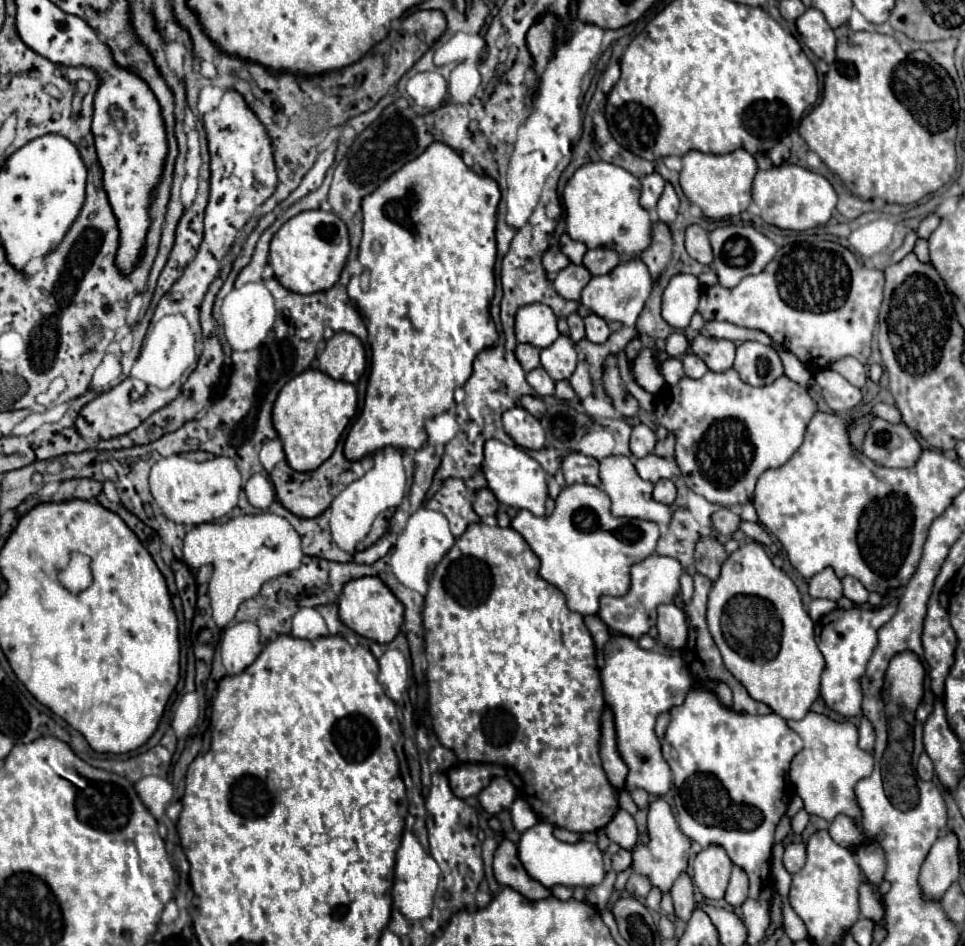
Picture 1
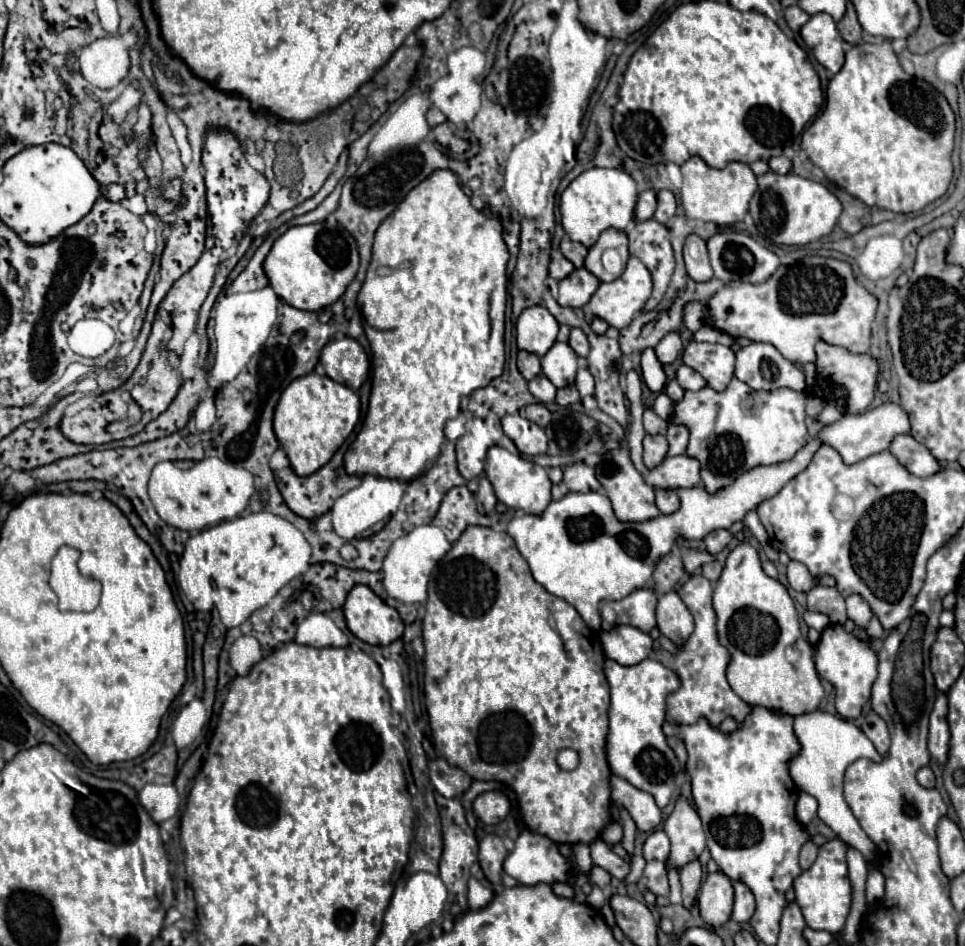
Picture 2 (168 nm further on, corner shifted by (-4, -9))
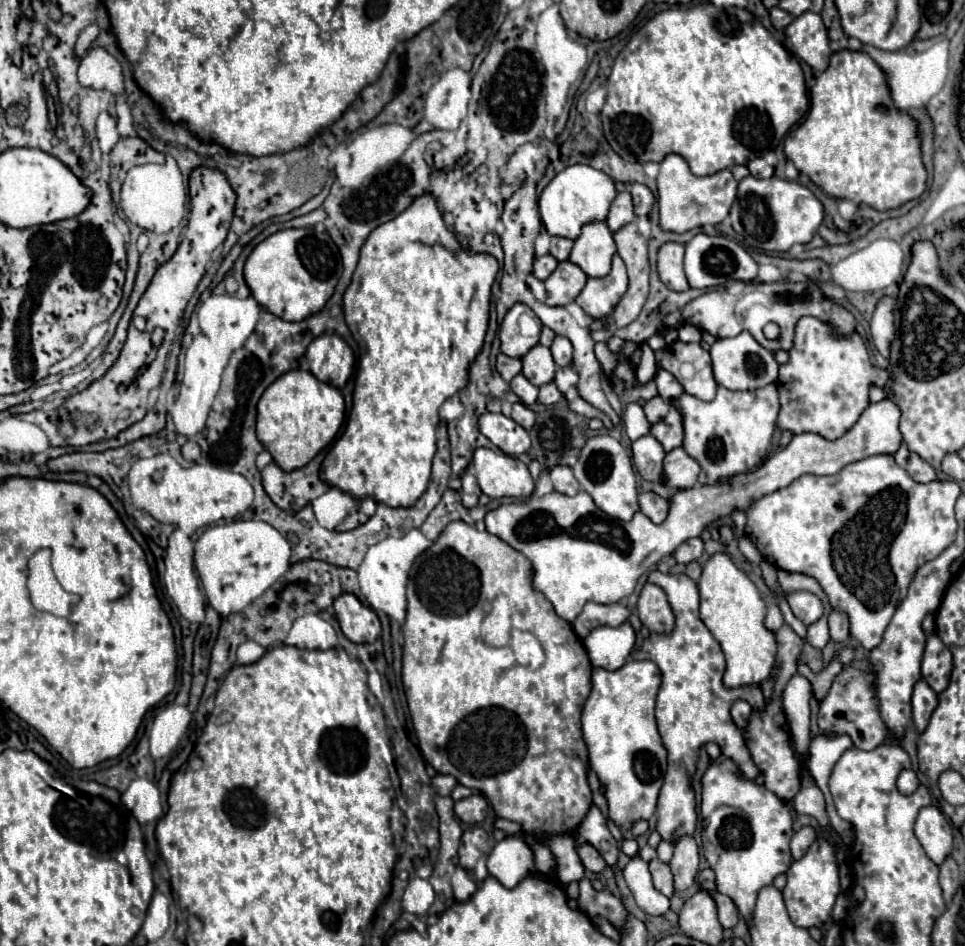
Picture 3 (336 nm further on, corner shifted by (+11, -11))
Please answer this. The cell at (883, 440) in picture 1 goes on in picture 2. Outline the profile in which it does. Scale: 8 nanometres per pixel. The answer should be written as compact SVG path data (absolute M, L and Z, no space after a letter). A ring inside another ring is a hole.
M897 435L889 451L899 459L899 463L907 467L907 471L917 477L929 477L941 471L941 465L931 455L931 451L919 441L915 441L911 435Z

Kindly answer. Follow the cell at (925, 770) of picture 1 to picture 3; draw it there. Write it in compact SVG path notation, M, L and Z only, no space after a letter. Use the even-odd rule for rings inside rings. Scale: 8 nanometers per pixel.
M904 769L904 771L898 775L896 785L898 785L898 791L900 791L902 795L910 795L910 793L914 793L914 791L918 789L918 777L916 777L916 773L914 773L912 769Z

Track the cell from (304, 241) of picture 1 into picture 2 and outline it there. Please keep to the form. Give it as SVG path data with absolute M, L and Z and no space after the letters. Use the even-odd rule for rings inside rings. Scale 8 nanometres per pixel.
M325 223L291 227L273 243L263 263L269 285L277 297L295 309L311 313L333 305L355 279L357 267L359 253L355 239L345 229L329 229Z

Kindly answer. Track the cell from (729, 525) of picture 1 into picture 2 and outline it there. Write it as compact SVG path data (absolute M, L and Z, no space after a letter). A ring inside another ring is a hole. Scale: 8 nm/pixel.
M727 529L713 531L711 535L707 535L707 537L703 539L705 549L707 549L707 553L711 553L711 555L717 555L719 551L723 551L729 541L731 541L731 533L729 533Z

